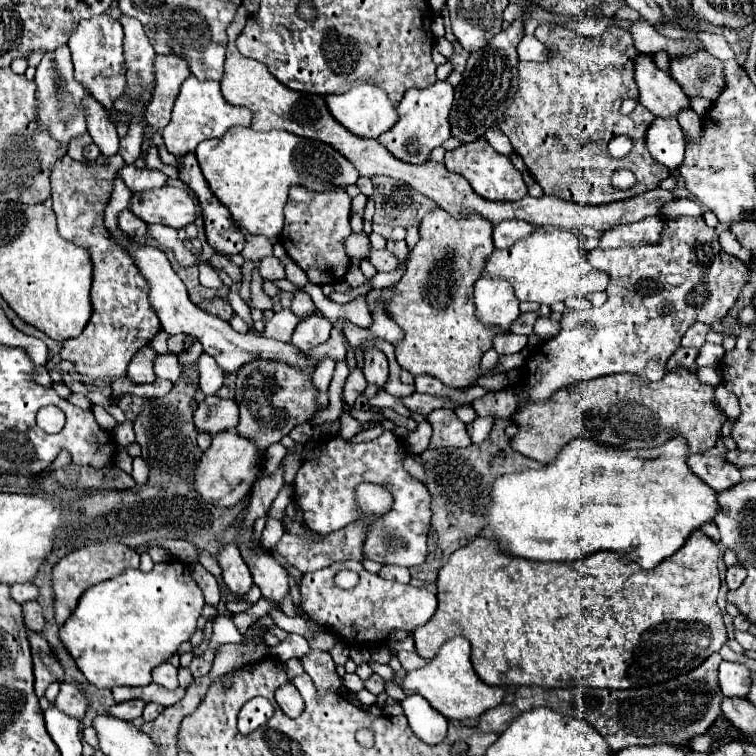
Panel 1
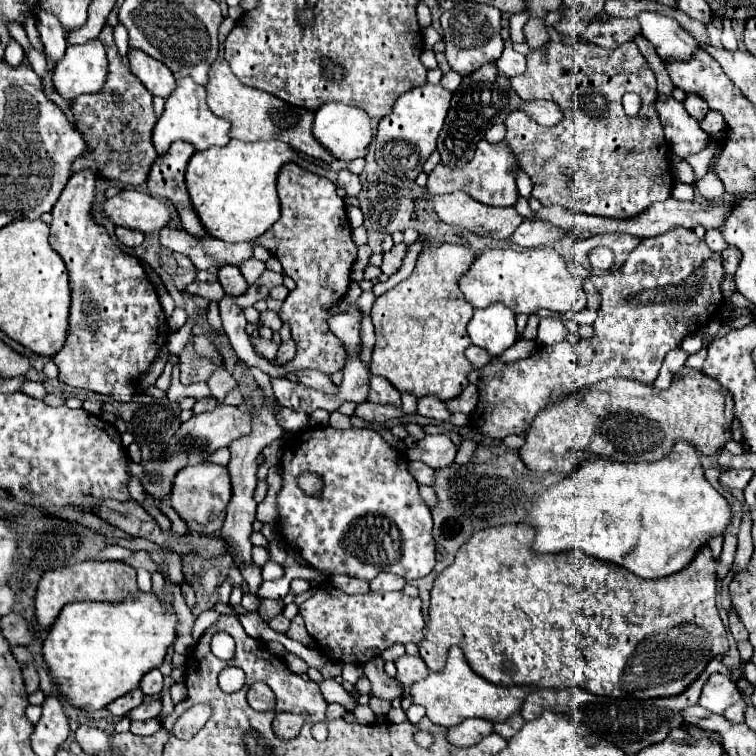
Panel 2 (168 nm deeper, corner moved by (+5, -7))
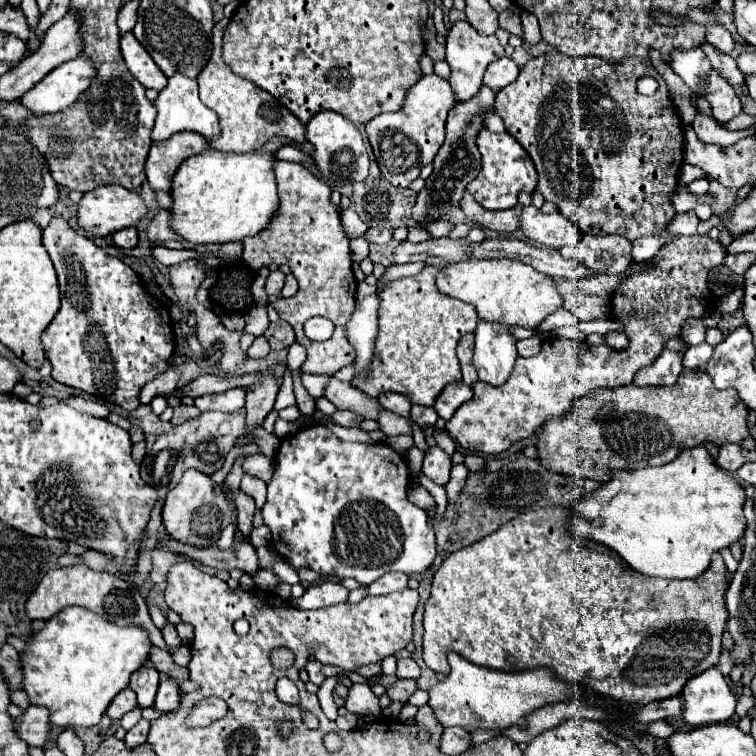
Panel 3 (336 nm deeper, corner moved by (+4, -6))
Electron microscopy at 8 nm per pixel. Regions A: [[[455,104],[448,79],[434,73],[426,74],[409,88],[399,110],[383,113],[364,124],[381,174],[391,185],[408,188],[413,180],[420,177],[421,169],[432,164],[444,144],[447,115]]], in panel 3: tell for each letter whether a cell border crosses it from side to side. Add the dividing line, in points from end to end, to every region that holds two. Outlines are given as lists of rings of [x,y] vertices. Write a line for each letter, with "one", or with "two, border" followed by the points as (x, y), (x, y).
A: one

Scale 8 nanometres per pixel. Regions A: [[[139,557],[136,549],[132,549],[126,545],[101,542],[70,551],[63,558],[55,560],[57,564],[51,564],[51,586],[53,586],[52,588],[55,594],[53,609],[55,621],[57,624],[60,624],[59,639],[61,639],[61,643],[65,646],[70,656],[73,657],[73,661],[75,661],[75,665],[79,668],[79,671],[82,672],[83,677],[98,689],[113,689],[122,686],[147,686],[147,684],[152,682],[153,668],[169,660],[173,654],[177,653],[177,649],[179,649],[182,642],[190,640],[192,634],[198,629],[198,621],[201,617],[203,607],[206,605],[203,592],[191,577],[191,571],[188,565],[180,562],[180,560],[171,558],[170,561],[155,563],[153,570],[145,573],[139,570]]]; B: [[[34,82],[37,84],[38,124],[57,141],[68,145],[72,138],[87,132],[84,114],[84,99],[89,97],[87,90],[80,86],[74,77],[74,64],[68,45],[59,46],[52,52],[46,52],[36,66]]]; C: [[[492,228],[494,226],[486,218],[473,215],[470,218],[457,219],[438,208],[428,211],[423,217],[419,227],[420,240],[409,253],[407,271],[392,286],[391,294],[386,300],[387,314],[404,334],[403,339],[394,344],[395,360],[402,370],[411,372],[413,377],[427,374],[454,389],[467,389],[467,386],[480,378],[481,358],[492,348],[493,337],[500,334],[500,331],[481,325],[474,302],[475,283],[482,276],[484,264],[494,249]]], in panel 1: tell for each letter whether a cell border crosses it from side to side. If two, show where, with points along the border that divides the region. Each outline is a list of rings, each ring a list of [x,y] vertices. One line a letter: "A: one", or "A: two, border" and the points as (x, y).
A: two, border (138, 569), (128, 568), (114, 577), (89, 587), (78, 598), (76, 606), (60, 625)
B: one
C: one

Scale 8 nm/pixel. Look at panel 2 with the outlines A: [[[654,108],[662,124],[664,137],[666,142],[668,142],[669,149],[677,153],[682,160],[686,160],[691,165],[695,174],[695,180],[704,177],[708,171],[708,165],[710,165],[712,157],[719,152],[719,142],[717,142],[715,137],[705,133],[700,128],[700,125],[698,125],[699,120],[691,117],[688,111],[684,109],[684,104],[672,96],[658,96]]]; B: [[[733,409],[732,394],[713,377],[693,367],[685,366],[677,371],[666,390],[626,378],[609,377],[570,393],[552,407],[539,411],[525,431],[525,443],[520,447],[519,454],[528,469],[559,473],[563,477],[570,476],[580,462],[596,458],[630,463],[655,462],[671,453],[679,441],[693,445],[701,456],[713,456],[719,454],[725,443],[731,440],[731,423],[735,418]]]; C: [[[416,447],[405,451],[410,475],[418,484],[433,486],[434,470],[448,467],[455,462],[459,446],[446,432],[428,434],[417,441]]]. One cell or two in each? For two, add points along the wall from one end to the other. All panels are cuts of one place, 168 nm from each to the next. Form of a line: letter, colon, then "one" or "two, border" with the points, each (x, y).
A: two, border (710, 136), (702, 148), (696, 152), (691, 152), (685, 159)
B: one
C: two, border (409, 461), (418, 460), (434, 469)

